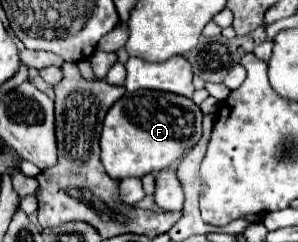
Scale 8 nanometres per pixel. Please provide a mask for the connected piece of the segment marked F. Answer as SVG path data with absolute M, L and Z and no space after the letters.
M135 90L119 98L107 112L101 132L101 162L111 178L145 176L171 168L201 138L201 108L181 94Z

